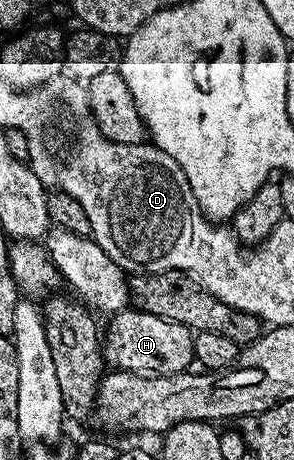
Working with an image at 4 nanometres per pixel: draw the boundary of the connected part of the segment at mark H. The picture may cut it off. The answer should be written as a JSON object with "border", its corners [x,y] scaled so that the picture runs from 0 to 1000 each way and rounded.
{"border":[[[463,670],[388,680],[367,696],[371,720],[350,726],[350,776],[384,804],[446,804],[459,813],[510,817],[595,815],[639,807],[660,793],[660,720],[639,709],[554,696]]]}

